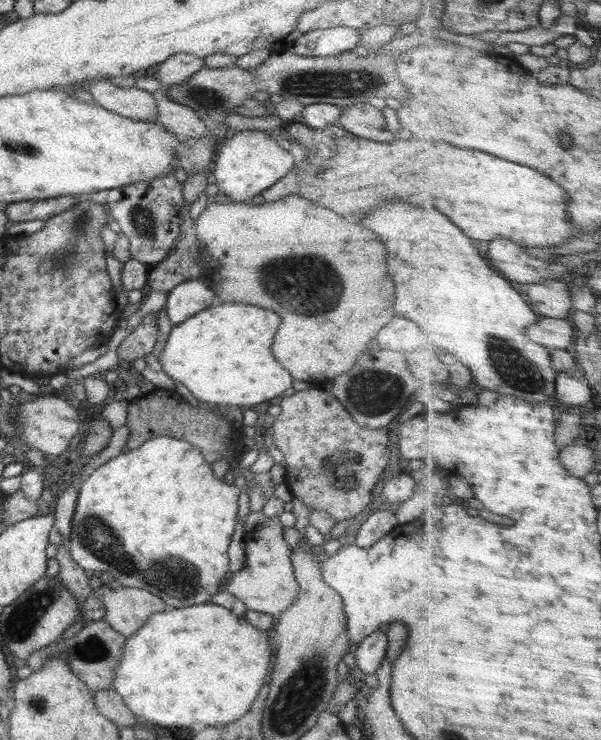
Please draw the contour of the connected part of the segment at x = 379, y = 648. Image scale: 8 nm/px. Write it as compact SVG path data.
M376 630L358 642L351 650L356 655L358 668L365 675L373 675L378 671L380 662L386 654L386 634Z

